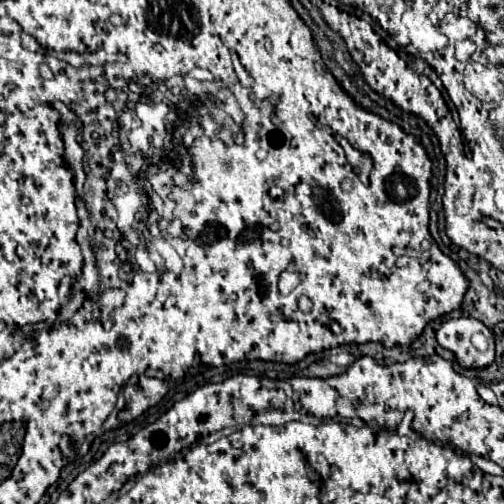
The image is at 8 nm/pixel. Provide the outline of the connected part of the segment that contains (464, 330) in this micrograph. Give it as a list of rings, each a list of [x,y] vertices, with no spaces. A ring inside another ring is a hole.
[[[460,316],[444,320],[436,332],[438,344],[452,350],[464,368],[484,368],[494,360],[494,338],[492,332],[476,318]],[[482,332],[488,340],[488,348],[484,352],[476,350],[472,344],[472,334]]]

